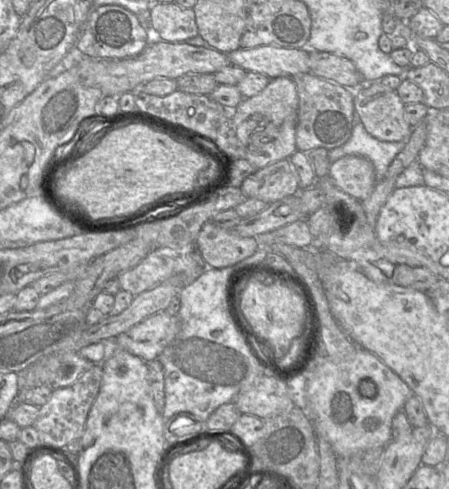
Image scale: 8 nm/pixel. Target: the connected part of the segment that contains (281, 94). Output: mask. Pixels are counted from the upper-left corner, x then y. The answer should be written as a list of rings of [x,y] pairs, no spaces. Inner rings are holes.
[[[291,77],[271,79],[259,94],[244,98],[231,111],[236,135],[244,149],[246,159],[256,169],[261,169],[283,159],[289,159],[298,150],[296,128],[298,125],[298,93]]]

